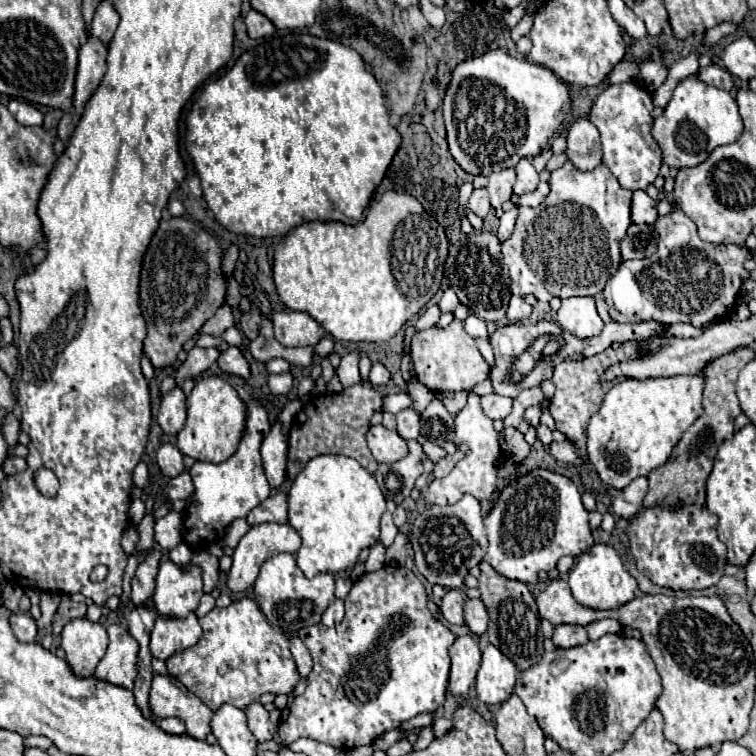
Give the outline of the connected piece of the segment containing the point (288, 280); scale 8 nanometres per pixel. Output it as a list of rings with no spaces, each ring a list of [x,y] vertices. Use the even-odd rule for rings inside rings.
[[[385,192],[381,196],[381,200],[373,202],[367,210],[367,216],[363,222],[357,222],[355,226],[349,226],[349,224],[343,224],[343,222],[335,222],[335,220],[329,220],[329,222],[319,222],[319,220],[311,220],[311,222],[305,222],[301,226],[297,226],[295,230],[291,230],[275,248],[275,256],[273,256],[273,276],[275,276],[275,286],[277,286],[277,294],[281,298],[281,302],[291,308],[291,310],[297,310],[297,312],[307,312],[311,318],[315,318],[323,330],[327,334],[331,334],[335,340],[339,342],[385,342],[385,340],[391,340],[401,328],[403,324],[407,324],[413,316],[417,316],[417,312],[431,300],[431,296],[439,290],[439,284],[441,284],[441,278],[443,278],[443,264],[445,264],[445,258],[447,258],[447,238],[445,238],[445,232],[443,228],[437,224],[437,220],[433,216],[429,216],[425,212],[425,208],[409,194],[399,194],[399,192]],[[399,226],[399,236],[397,236],[397,282],[395,282],[395,274],[393,274],[393,268],[391,268],[391,244],[393,244],[393,234]]]

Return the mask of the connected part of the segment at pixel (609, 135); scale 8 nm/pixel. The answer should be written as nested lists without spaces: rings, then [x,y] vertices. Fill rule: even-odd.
[[[623,82],[623,84],[611,84],[607,86],[599,98],[595,100],[589,120],[599,128],[601,132],[601,142],[603,142],[603,164],[615,174],[615,178],[619,180],[619,184],[627,190],[647,190],[649,184],[653,184],[653,180],[659,176],[659,168],[663,164],[663,156],[661,156],[661,148],[659,144],[653,140],[651,136],[651,128],[653,128],[653,116],[651,110],[655,108],[651,94],[639,84],[639,82]]]

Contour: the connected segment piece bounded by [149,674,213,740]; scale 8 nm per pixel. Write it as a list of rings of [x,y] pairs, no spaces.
[[[169,674],[153,676],[149,704],[153,714],[157,714],[159,718],[181,718],[187,726],[187,734],[197,740],[205,740],[205,736],[211,732],[209,720],[213,712],[193,692],[189,692],[179,680]]]

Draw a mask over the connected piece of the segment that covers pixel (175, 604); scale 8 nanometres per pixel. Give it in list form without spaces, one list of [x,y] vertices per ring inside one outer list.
[[[163,560],[157,574],[157,588],[153,602],[159,614],[185,618],[189,612],[197,610],[203,596],[201,568],[195,564],[175,564],[173,560]]]

